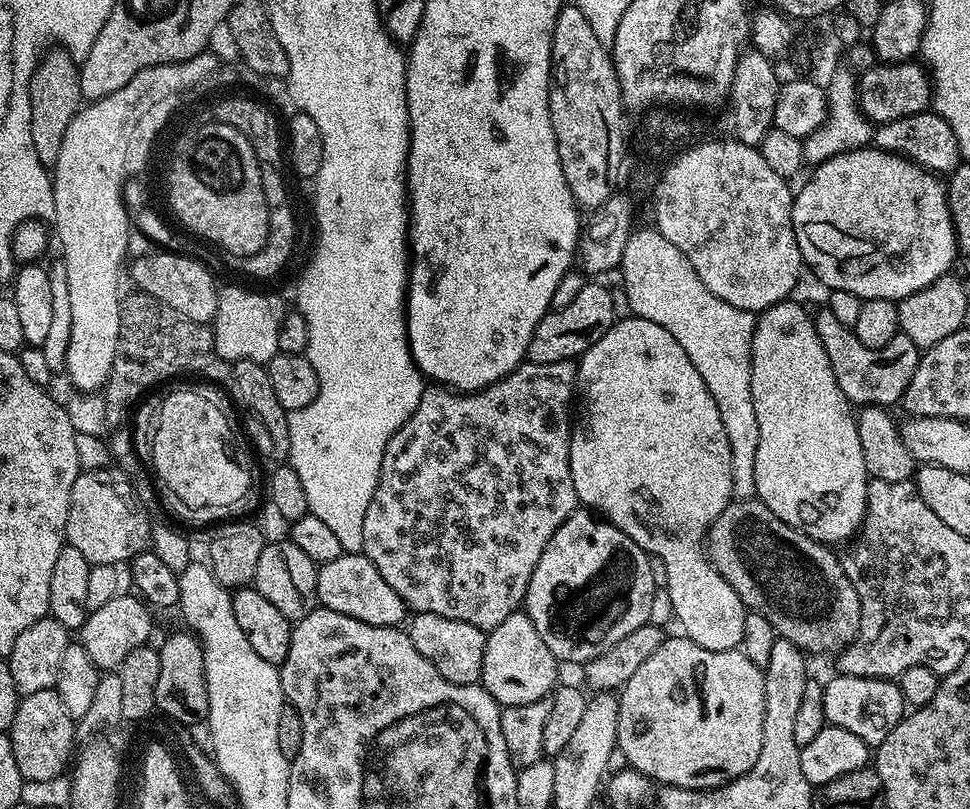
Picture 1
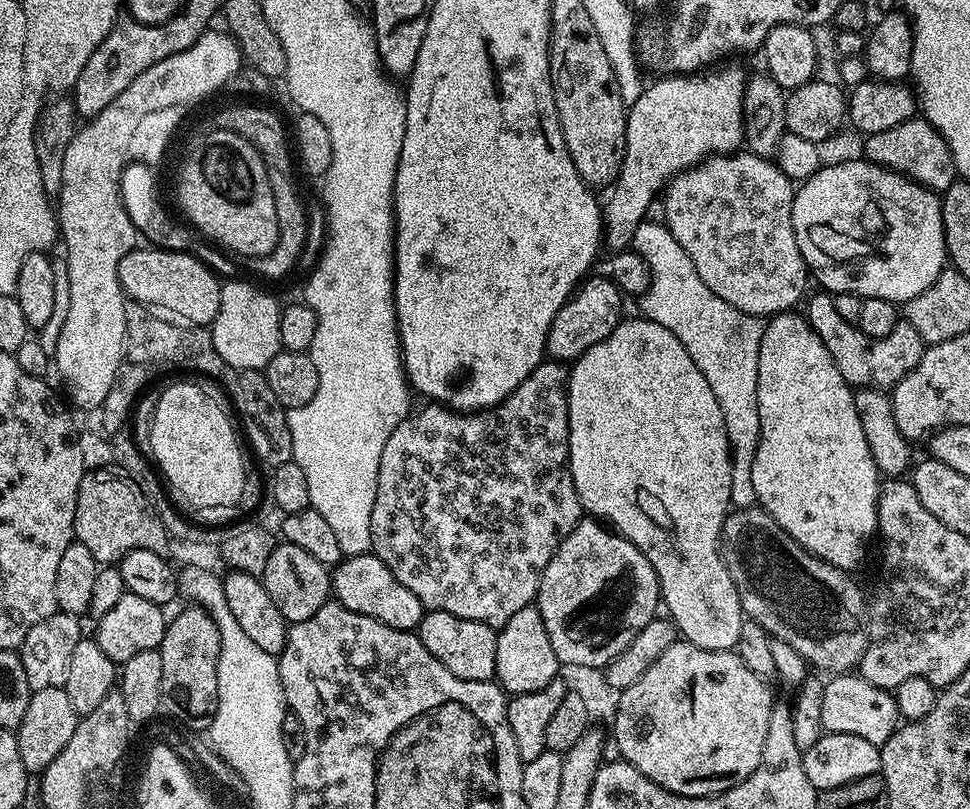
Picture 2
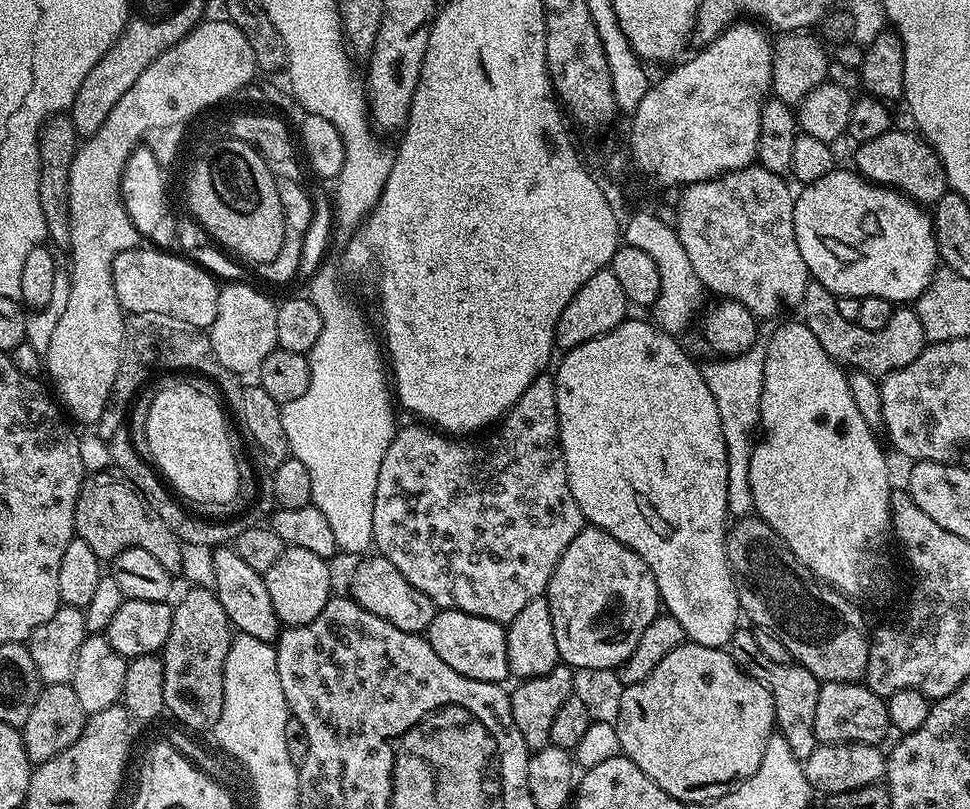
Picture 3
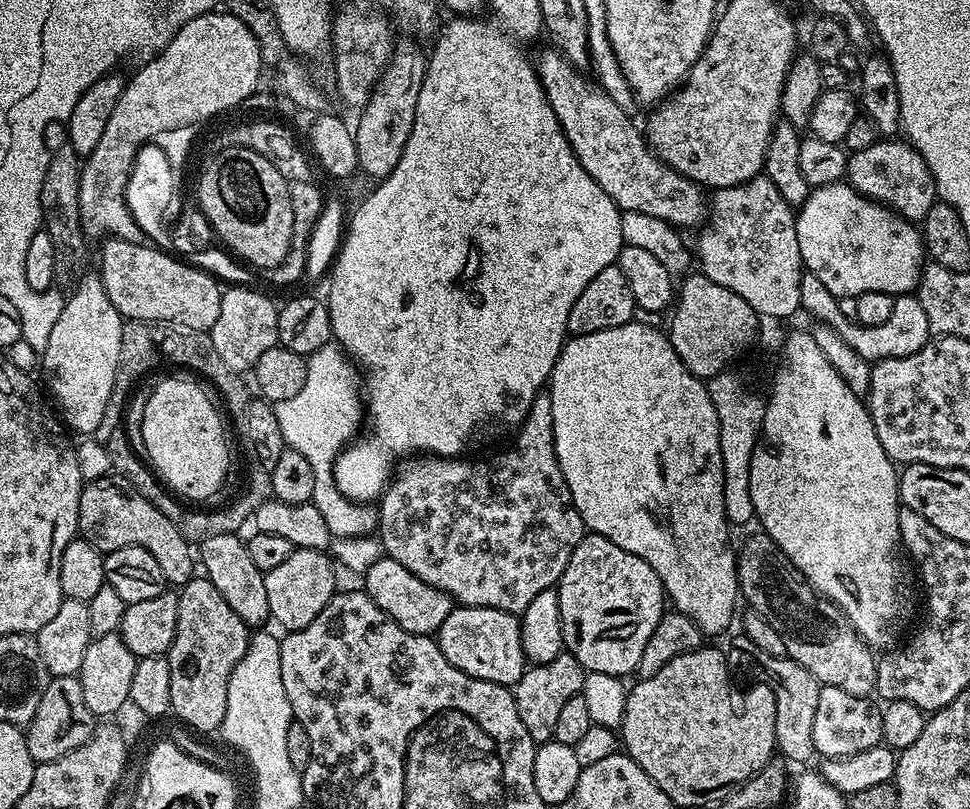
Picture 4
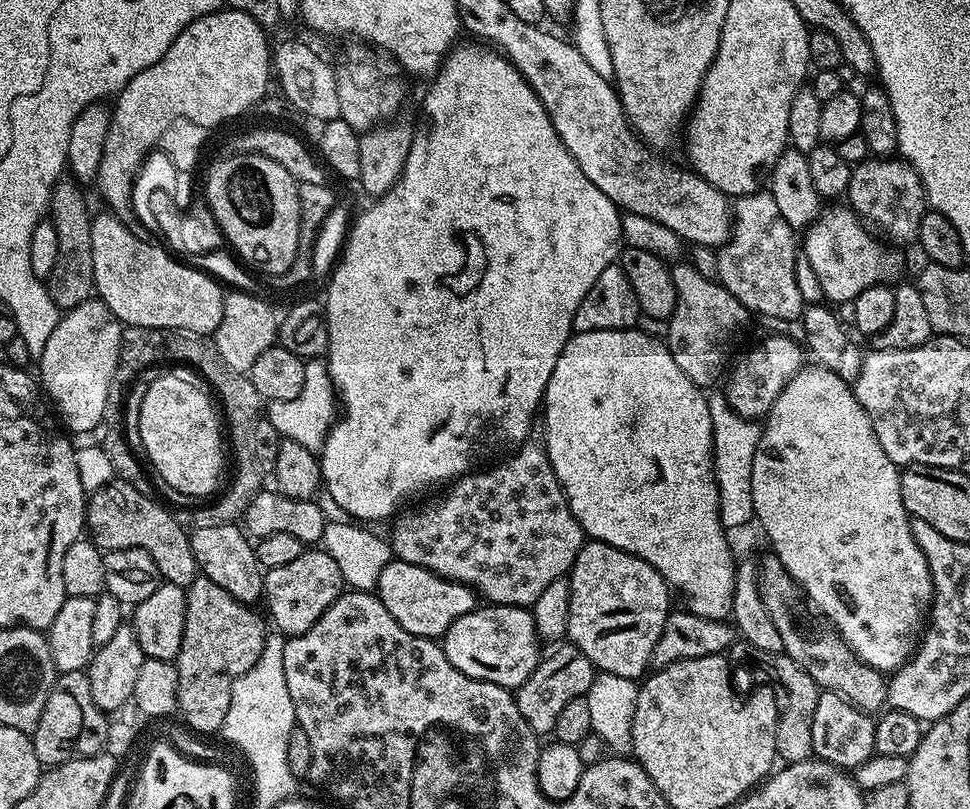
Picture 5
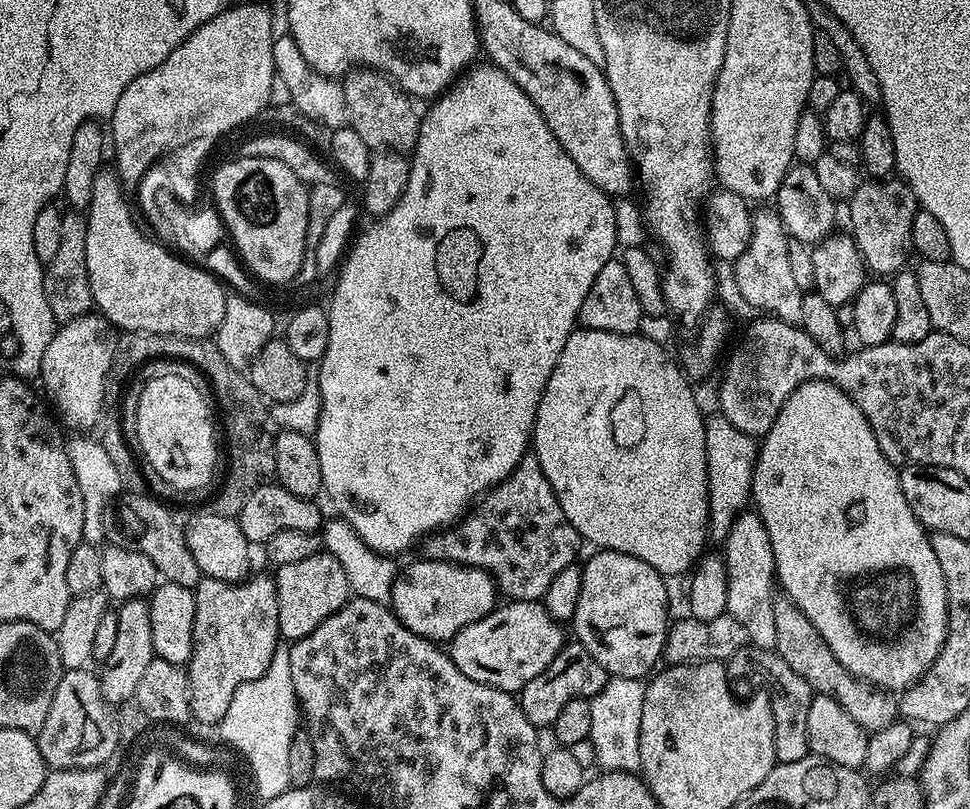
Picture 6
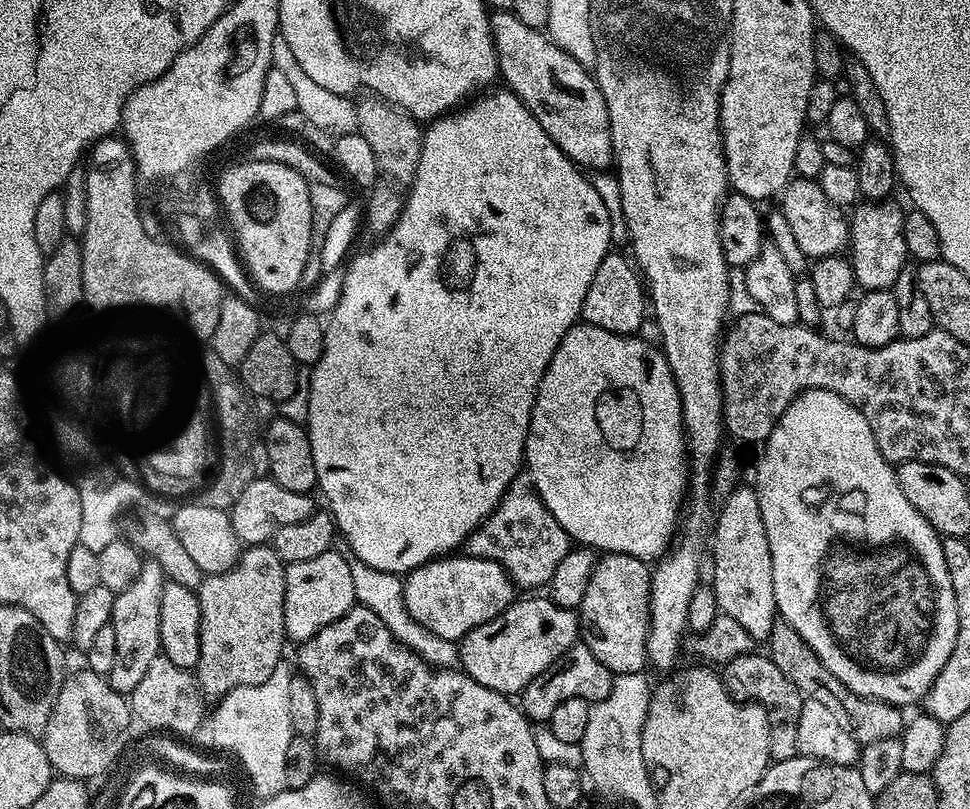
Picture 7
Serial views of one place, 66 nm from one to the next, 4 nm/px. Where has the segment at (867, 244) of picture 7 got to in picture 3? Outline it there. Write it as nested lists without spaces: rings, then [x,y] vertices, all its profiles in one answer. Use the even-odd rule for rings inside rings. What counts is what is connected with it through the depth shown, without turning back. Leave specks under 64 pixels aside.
[[[893,126],[888,131],[878,134],[878,138],[859,141],[855,147],[856,153],[852,156],[853,162],[856,163],[853,164],[855,171],[865,176],[867,180],[873,180],[875,184],[882,184],[885,188],[894,188],[897,192],[904,193],[921,206],[936,204],[938,198],[942,198],[942,194],[949,191],[948,179],[938,154],[928,145],[928,141],[915,131],[907,132],[904,128]]]

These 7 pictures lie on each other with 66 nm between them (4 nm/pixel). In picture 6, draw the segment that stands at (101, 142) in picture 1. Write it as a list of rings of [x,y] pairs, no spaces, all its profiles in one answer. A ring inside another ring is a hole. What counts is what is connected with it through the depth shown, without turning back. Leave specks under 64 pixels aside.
[[[244,4],[241,8],[225,7],[214,18],[187,36],[180,45],[154,70],[144,72],[118,98],[110,117],[110,148],[116,151],[114,171],[125,189],[136,190],[147,171],[161,158],[167,157],[164,148],[184,140],[184,136],[204,136],[204,132],[230,133],[231,128],[252,120],[269,107],[272,99],[272,82],[276,76],[272,43],[272,16],[260,4]],[[79,316],[59,325],[50,338],[50,346],[39,353],[40,380],[48,391],[50,404],[52,399],[51,407],[59,423],[65,429],[77,428],[84,432],[87,428],[95,429],[99,425],[99,412],[103,410],[103,392],[114,359],[117,335],[117,329],[112,327],[105,316]]]

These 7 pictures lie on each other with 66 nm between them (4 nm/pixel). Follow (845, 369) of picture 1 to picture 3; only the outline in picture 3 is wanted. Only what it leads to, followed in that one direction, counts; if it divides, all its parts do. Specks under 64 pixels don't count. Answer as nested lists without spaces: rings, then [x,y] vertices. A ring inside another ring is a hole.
[[[810,282],[806,286],[802,305],[802,323],[822,342],[822,350],[830,354],[830,358],[848,370],[865,372],[871,376],[882,378],[888,372],[898,370],[902,366],[910,366],[918,354],[926,347],[922,322],[918,322],[915,307],[900,306],[893,311],[890,322],[882,326],[882,330],[866,330],[850,318],[842,318],[838,311],[836,297],[826,286]]]

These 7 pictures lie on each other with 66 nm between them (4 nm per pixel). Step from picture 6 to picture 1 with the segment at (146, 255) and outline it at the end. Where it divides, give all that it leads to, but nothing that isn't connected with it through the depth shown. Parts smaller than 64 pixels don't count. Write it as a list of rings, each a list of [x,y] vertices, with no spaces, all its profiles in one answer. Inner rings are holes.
[[[154,250],[149,256],[140,256],[132,264],[132,280],[139,291],[145,292],[165,303],[166,306],[178,310],[186,319],[192,319],[196,323],[207,325],[216,316],[218,306],[218,284],[212,281],[208,268],[191,260],[188,256],[179,256],[172,250]]]

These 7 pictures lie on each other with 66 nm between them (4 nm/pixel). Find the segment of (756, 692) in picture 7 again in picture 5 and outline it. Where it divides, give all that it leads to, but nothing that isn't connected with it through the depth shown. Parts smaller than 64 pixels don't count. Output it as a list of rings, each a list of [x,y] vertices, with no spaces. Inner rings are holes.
[[[743,638],[737,639],[735,643],[733,643],[730,649],[730,656],[735,663],[737,660],[738,663],[745,664],[745,666],[760,679],[757,681],[763,682],[767,687],[774,690],[774,698],[778,706],[778,722],[776,723],[777,757],[779,757],[784,764],[797,764],[803,760],[813,759],[812,727],[814,726],[814,706],[818,706],[818,698],[822,691],[814,682],[814,678],[810,678],[810,674],[806,674],[806,670],[802,670],[802,666],[798,666],[798,662],[794,662],[794,658],[784,655],[783,652],[758,650],[758,646],[746,642]]]

